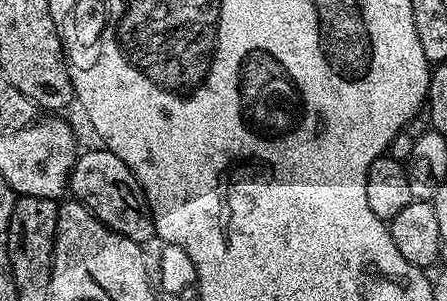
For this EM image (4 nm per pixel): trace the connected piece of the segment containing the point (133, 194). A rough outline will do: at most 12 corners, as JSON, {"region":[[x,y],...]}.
{"region":[[106,148],[79,155],[71,197],[104,226],[156,237],[136,177]]}

